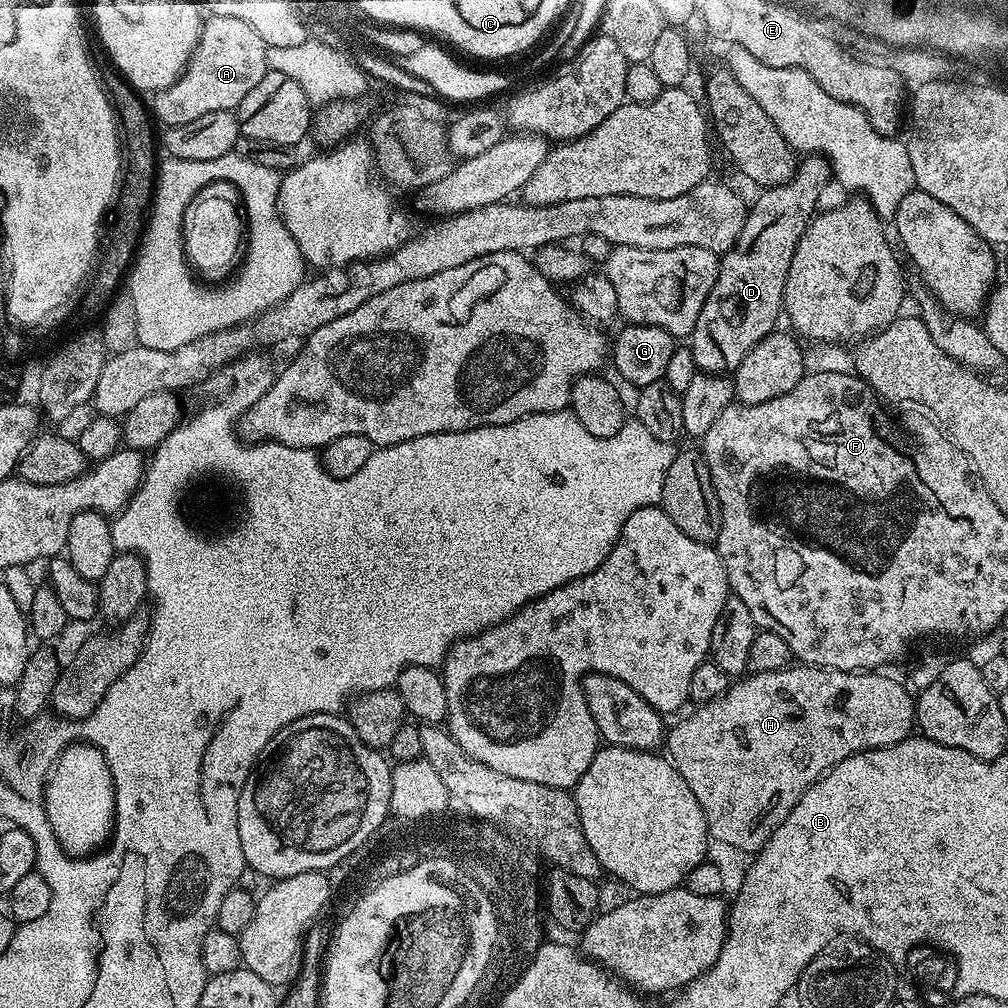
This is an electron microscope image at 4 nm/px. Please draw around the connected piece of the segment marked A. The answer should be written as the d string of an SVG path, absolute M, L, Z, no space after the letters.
M209 15L180 77L151 97L151 115L159 123L161 120L161 125L167 126L191 122L193 118L211 114L213 110L236 109L242 98L246 98L246 94L250 94L250 90L254 90L269 71L267 49L268 46L249 23L239 18Z

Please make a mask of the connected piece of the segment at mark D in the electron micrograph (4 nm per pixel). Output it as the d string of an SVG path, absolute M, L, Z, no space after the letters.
M808 154L797 163L796 172L785 184L763 189L760 197L751 201L742 234L738 234L734 246L719 257L718 278L690 337L699 371L735 373L742 358L746 358L762 338L777 331L776 319L782 316L784 287L794 250L809 222L817 215L816 203L832 179L829 159L821 154Z

